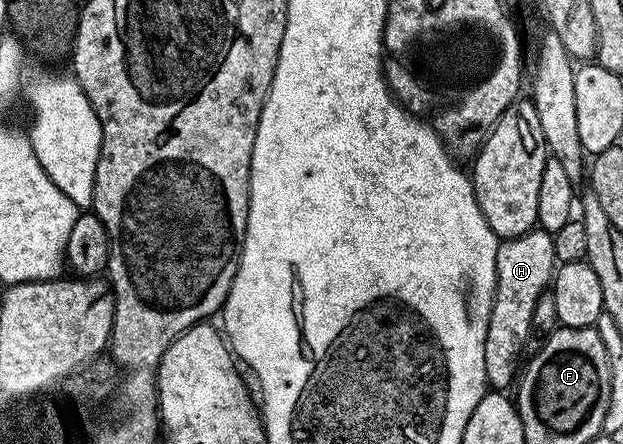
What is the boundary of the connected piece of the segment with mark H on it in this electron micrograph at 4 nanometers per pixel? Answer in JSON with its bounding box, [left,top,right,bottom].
[485,228,556,392]

